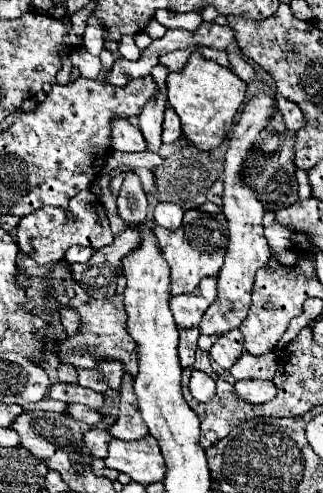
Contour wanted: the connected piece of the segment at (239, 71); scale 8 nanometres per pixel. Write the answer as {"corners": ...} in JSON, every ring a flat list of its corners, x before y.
{"corners":[[232,52,232,54,228,54,228,58,230,58,230,64,232,64,232,72,234,72,238,78,242,78,246,84,256,78,254,66,252,66,250,62,246,62,246,60,242,58,242,54]]}

